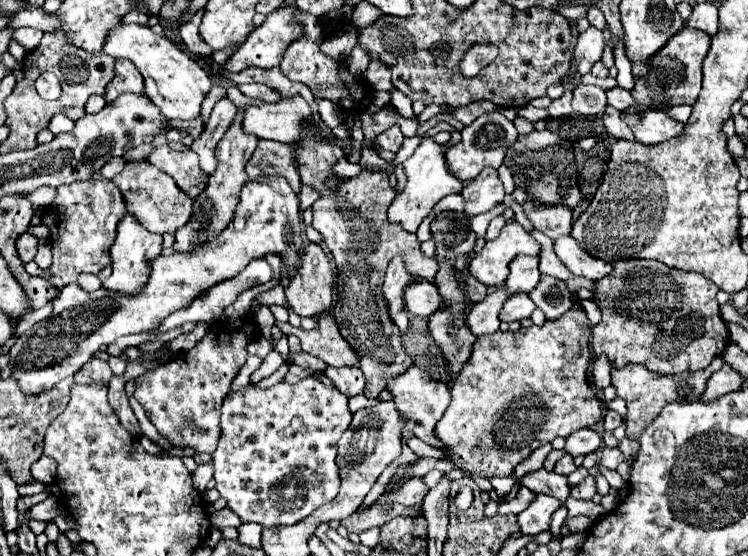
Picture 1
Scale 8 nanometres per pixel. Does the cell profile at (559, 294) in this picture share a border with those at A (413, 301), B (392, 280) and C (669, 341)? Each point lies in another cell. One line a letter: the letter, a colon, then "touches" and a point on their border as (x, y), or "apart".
A: apart
B: apart
C: apart

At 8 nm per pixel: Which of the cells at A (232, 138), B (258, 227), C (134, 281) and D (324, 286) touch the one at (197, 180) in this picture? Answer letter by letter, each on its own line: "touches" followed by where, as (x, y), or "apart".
A: touches (204, 188)
B: apart
C: apart
D: apart

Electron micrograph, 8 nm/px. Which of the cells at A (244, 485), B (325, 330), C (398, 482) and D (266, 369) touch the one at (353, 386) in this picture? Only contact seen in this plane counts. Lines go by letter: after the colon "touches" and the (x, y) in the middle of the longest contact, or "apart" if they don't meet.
A: touches (341, 391)
B: touches (342, 366)
C: apart
D: apart

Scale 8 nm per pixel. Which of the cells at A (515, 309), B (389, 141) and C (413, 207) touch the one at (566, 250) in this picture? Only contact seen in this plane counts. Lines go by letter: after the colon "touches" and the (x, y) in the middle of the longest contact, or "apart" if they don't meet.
A: apart
B: apart
C: apart

